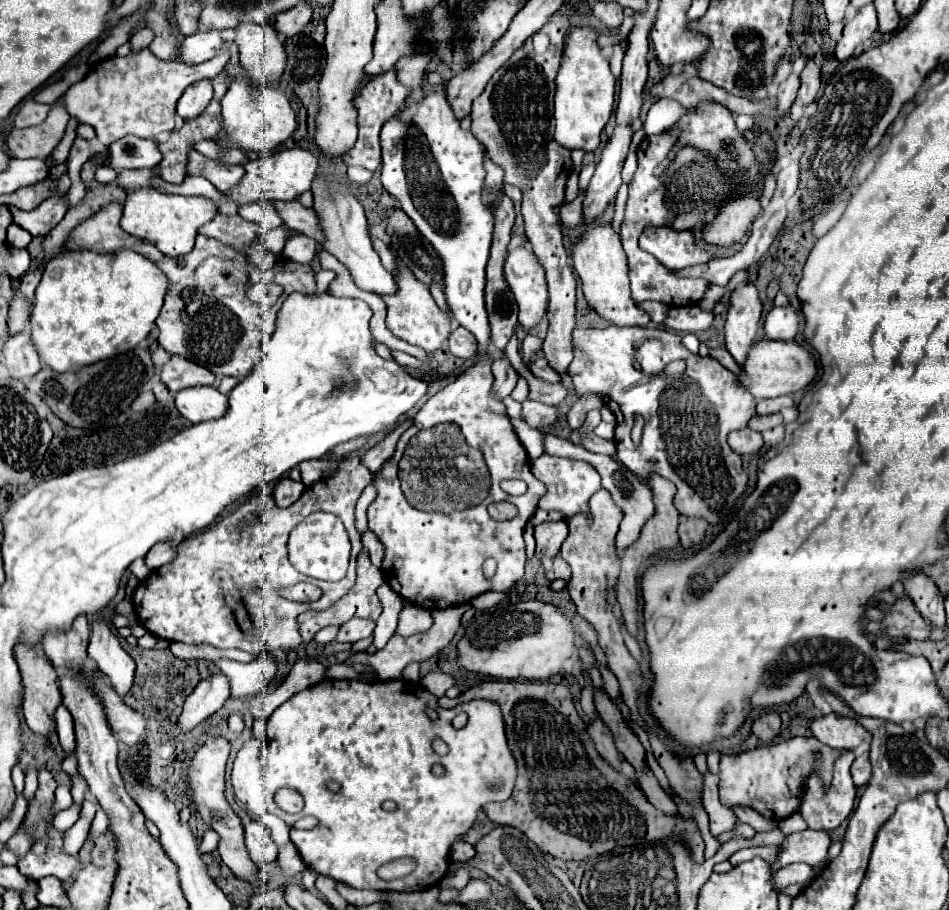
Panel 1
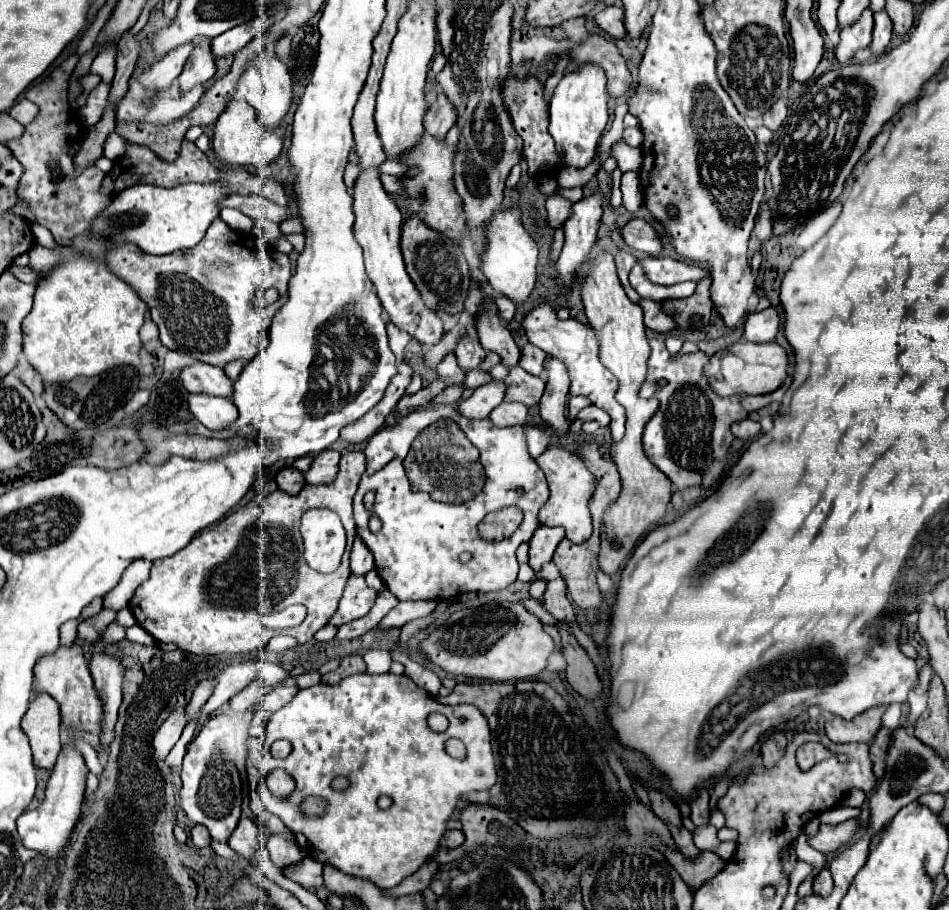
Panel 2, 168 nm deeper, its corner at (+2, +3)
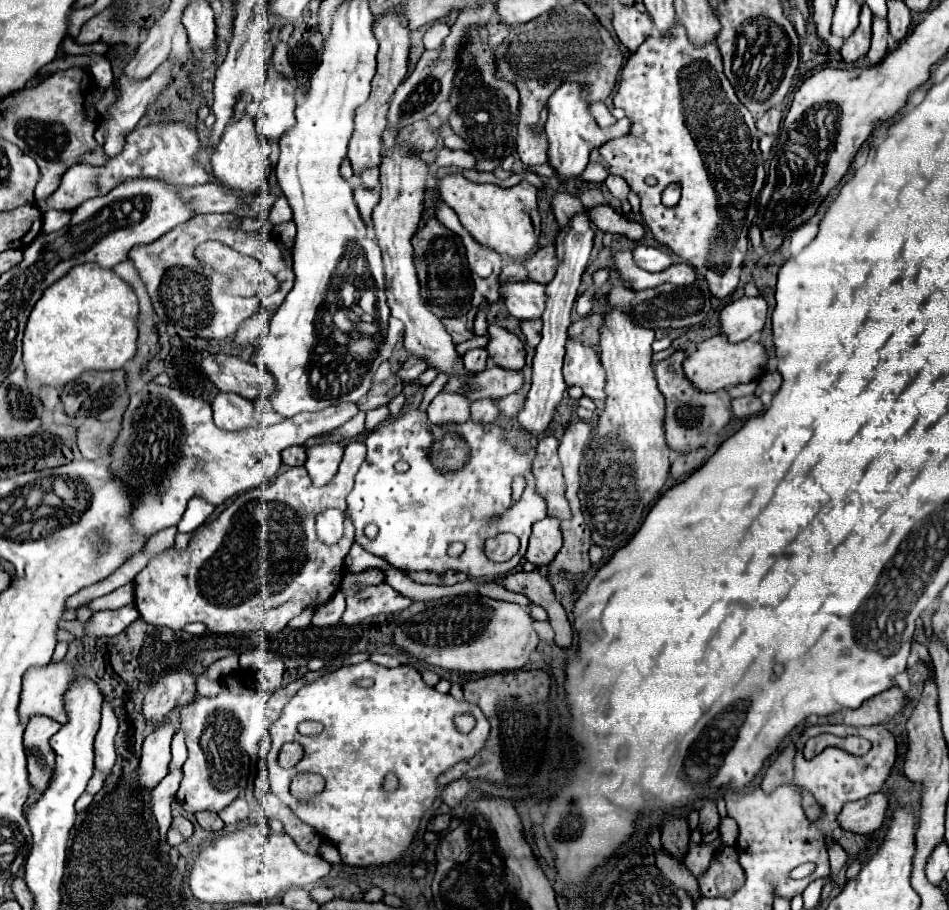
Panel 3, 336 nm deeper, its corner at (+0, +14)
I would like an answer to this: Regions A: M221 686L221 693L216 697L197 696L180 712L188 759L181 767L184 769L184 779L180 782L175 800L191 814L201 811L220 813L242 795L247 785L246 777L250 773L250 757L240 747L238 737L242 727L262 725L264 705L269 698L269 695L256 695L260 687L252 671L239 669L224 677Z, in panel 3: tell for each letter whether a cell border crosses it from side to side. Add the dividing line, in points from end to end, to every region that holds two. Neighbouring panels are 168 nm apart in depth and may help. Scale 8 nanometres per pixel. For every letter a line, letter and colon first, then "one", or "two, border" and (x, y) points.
A: one

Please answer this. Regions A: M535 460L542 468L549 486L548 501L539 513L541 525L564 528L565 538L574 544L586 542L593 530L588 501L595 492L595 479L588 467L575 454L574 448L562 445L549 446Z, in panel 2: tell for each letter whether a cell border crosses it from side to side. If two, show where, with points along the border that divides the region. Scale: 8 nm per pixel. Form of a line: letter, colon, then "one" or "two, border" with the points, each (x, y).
A: one

